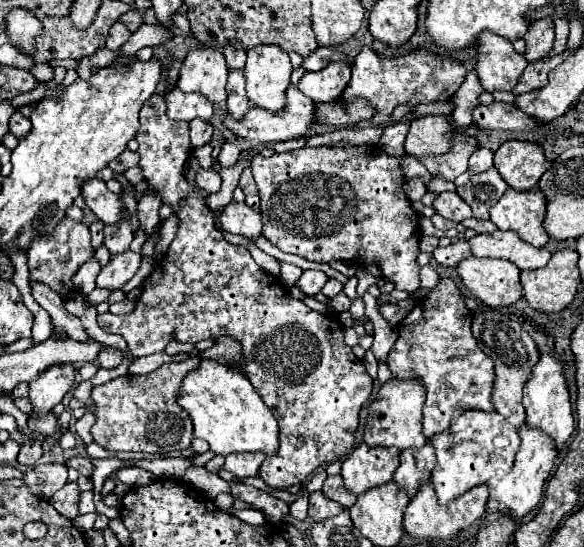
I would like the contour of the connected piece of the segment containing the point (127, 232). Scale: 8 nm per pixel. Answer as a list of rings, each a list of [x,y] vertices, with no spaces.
[[[124,209],[124,223],[116,223],[116,227],[104,227],[104,243],[112,255],[124,253],[130,249],[134,231],[130,227],[130,211]]]

